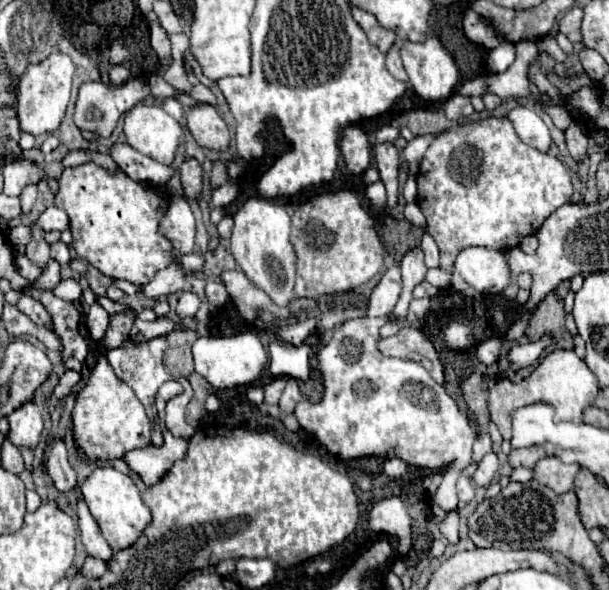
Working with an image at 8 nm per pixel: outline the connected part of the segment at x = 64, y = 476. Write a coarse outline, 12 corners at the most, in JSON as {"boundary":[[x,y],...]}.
{"boundary":[[58,440],[48,458],[48,474],[56,490],[70,492],[76,470],[68,462],[66,446]]}

